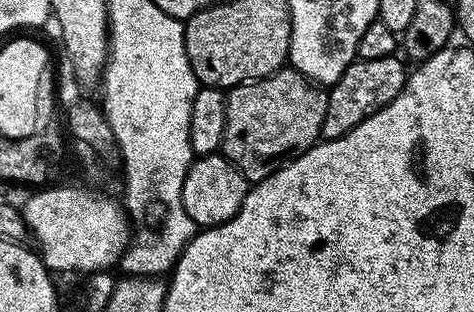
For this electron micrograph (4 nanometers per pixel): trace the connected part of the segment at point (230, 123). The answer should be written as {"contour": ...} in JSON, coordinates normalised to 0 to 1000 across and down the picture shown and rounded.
{"contour":[[[618,218],[584,224],[580,237],[546,250],[540,263],[517,263],[513,276],[483,279],[466,490],[530,587],[557,580],[570,558],[582,558],[591,532],[601,532],[616,506],[631,506],[673,452],[684,359],[692,346],[688,308],[690,292],[681,279]]]}

